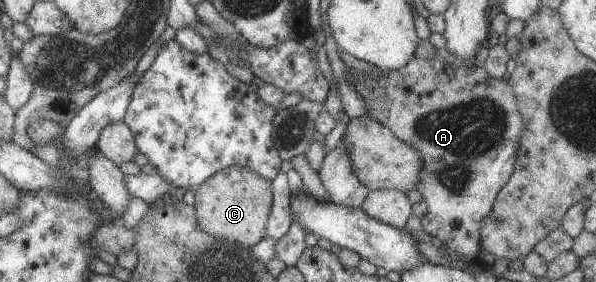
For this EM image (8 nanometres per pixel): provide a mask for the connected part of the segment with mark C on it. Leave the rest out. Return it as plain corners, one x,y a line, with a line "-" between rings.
237,166
223,168
204,180
193,196
197,225
211,237
249,249
267,236
267,220
273,201
271,181
257,172

